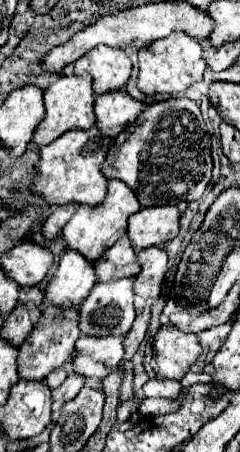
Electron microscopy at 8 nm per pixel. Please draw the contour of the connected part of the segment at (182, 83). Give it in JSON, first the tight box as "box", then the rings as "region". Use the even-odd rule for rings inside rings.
{"box":[138,32,206,96],"region":[[[172,32],[168,38],[156,40],[150,46],[144,46],[138,50],[138,88],[152,96],[152,94],[168,94],[178,96],[194,82],[202,80],[202,74],[206,70],[206,60],[202,58],[202,48],[196,38],[192,38],[186,32]],[[188,80],[188,86],[186,86]]]}

